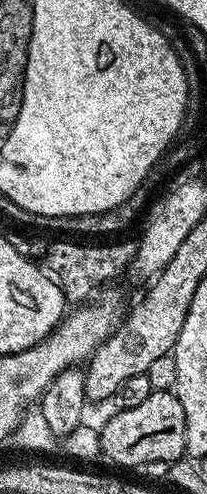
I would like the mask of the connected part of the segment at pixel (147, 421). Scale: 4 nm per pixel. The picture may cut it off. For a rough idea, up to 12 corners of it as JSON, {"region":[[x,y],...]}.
{"region":[[153,390],[99,427],[116,466],[169,464],[186,454],[186,412]]}

